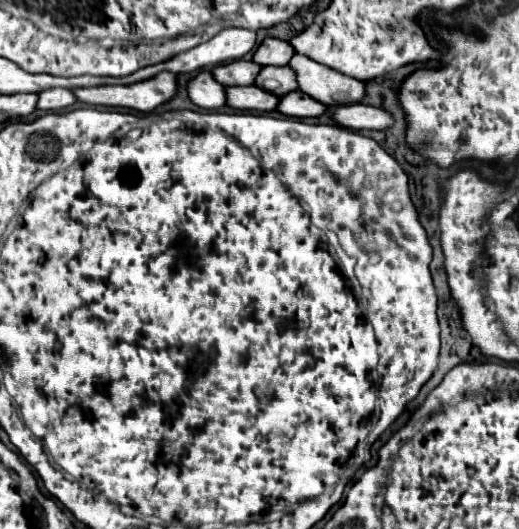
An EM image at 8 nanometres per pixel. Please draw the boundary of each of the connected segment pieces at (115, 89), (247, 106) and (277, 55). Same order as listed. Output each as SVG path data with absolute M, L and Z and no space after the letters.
M162 72L146 82L134 86L96 86L96 88L78 88L74 94L80 102L92 106L110 106L110 108L132 108L140 112L152 112L154 108L172 100L178 92L178 80L172 72Z
M230 86L228 88L228 106L236 110L258 110L272 112L278 108L278 96L262 90L258 86Z
M266 38L258 46L254 54L254 62L258 62L260 66L286 66L292 56L294 56L294 48L290 46L290 42L280 38Z

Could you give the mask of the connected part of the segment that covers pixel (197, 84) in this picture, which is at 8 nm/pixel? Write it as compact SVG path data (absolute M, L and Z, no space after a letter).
M200 72L200 76L188 84L188 94L200 108L216 110L226 106L226 86L216 82L216 78L208 72Z

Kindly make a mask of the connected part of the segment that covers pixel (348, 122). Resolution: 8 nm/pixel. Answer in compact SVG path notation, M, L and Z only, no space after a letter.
M366 104L340 106L334 120L350 130L386 130L394 126L394 116L384 108L374 108Z

